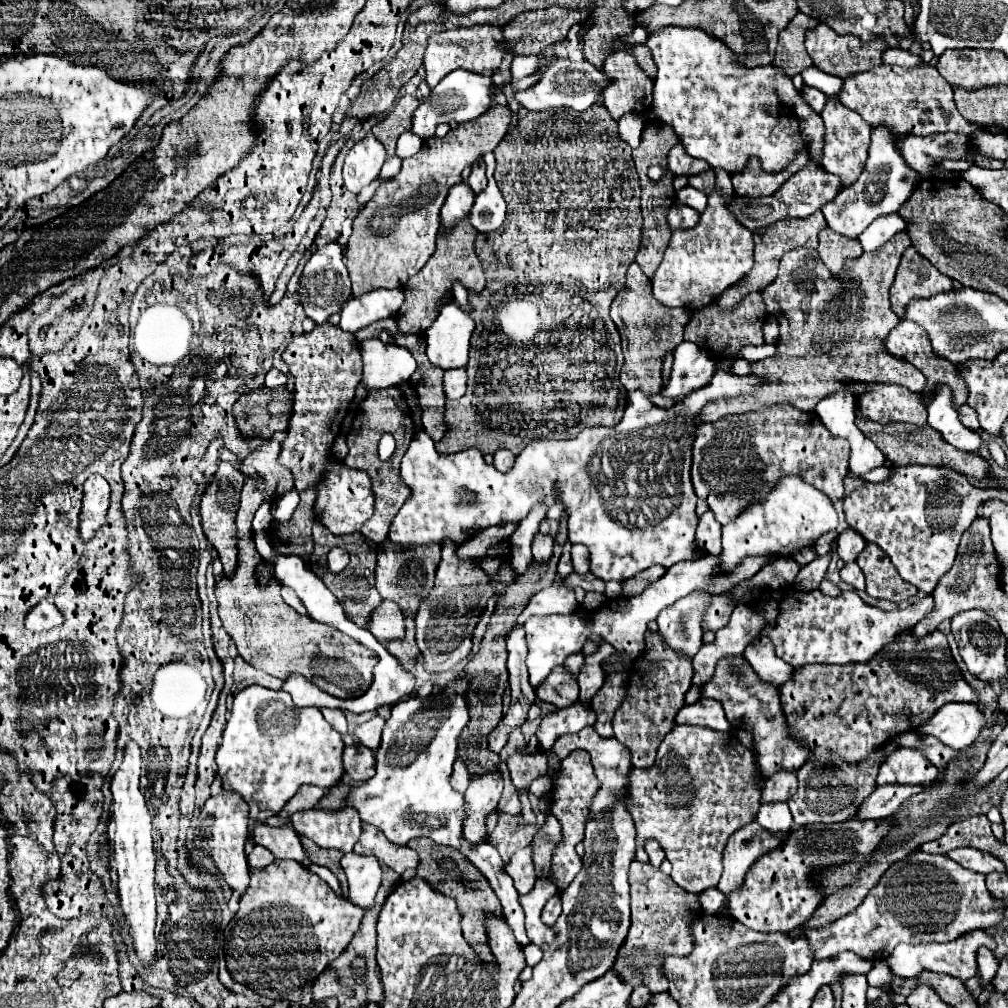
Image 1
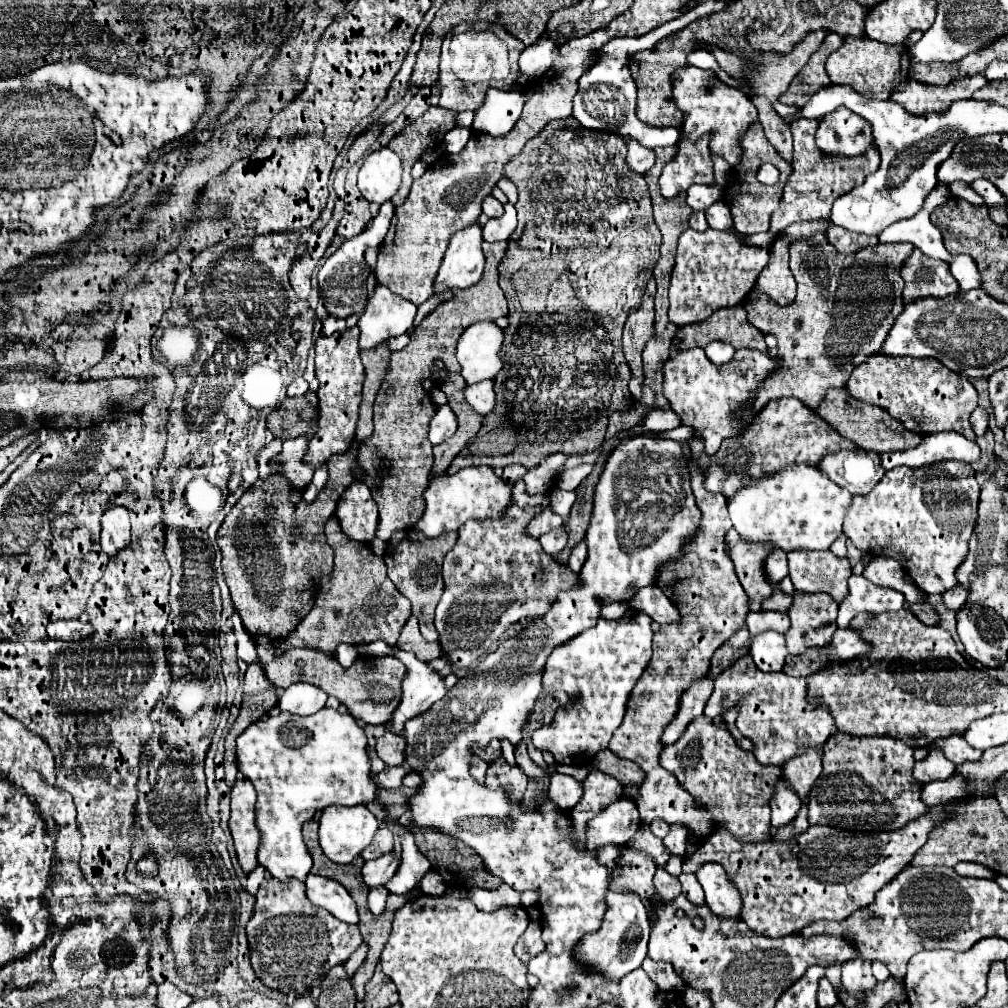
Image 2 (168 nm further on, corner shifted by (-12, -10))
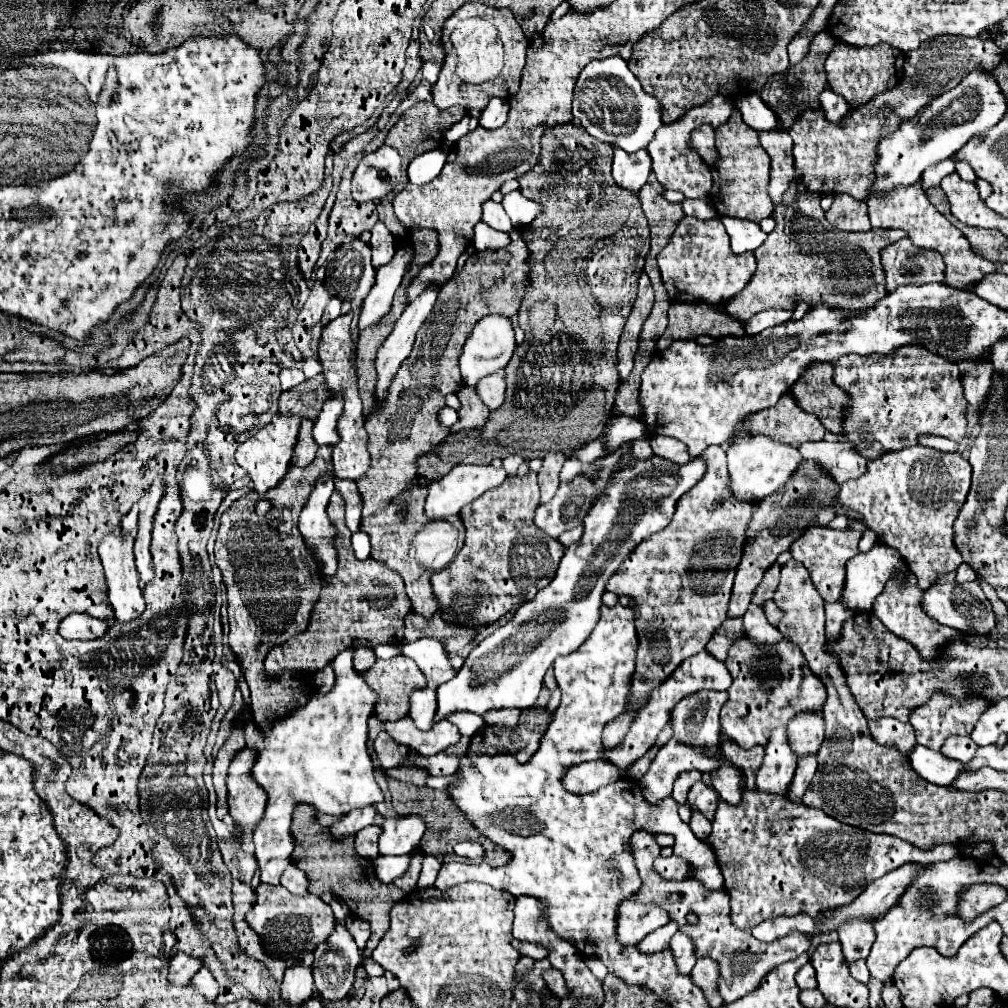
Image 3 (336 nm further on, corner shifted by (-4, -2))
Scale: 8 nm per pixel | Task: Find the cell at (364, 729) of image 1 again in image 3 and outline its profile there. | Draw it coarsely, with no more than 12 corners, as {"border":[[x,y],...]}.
{"border":[[384,730],[374,740],[382,768],[398,768],[410,752],[390,742]]}

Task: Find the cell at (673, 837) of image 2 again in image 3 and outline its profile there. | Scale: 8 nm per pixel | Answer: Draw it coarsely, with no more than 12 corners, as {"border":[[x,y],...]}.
{"border":[[686,770],[674,782],[674,800],[686,804],[686,794],[702,778],[698,770]]}

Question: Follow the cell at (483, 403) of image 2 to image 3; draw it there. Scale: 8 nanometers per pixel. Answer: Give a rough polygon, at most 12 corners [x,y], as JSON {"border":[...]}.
{"border":[[504,370],[478,382],[482,402],[496,410],[506,396]]}

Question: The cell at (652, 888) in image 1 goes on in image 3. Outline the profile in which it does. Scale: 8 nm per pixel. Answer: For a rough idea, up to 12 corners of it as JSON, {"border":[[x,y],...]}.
{"border":[[680,856],[658,858],[654,868],[670,880],[692,878]]}

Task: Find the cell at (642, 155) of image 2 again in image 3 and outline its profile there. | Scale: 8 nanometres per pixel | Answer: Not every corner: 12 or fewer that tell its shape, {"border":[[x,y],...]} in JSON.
{"border":[[614,148],[612,178],[638,194],[650,176],[646,150]]}

